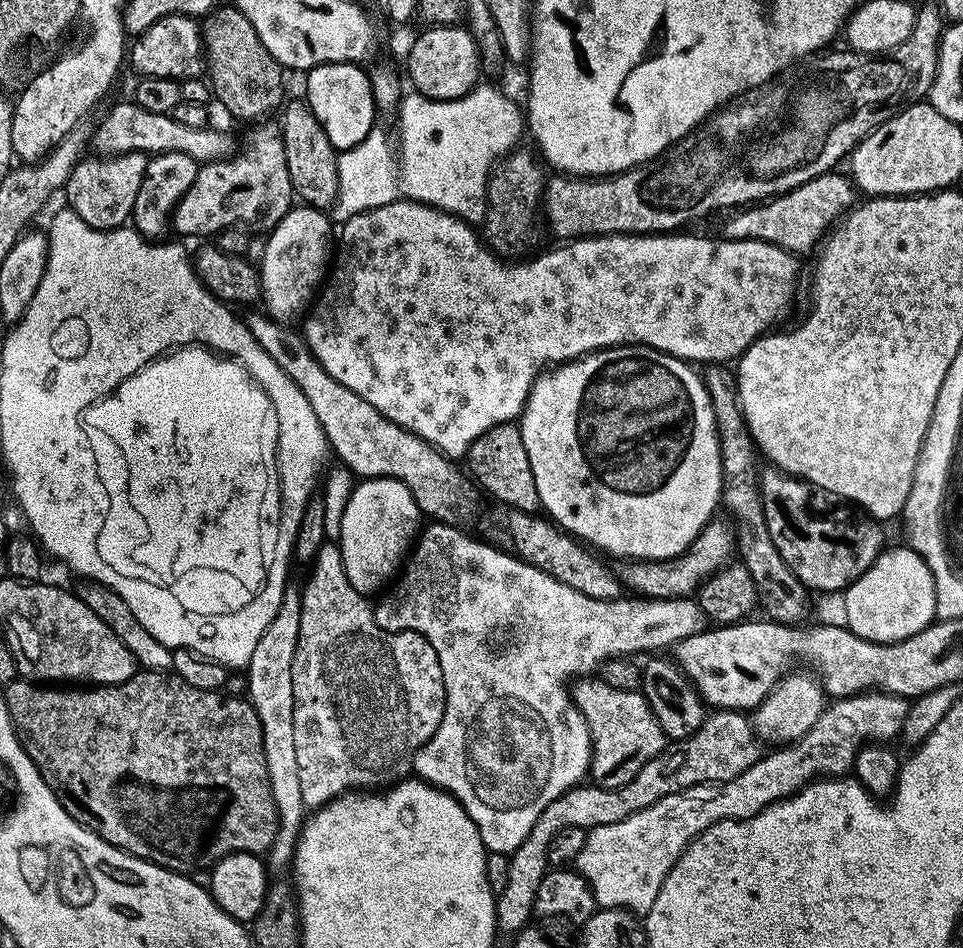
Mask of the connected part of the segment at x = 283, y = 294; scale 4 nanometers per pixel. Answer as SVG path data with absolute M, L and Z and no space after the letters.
M300 204L290 208L267 235L265 252L258 265L261 301L265 313L276 323L295 325L309 311L332 258L329 221L325 211Z

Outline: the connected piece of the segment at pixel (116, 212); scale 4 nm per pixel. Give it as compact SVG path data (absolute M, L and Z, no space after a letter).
M128 152L120 156L97 155L94 160L88 159L81 158L76 163L64 184L62 192L63 195L68 195L67 207L94 230L111 232L114 228L125 227L132 219L138 190L142 190L142 178L146 174L149 154Z

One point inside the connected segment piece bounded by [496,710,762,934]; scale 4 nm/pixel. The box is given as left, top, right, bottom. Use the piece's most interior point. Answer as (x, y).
(725, 745)

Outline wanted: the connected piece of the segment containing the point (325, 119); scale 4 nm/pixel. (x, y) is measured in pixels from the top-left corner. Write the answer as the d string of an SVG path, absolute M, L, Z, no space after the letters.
M359 63L320 64L317 68L307 69L308 81L304 84L303 95L311 108L314 118L326 130L326 138L338 150L358 146L374 131L372 124L378 115L378 109L372 97L372 81L367 71L363 72Z

